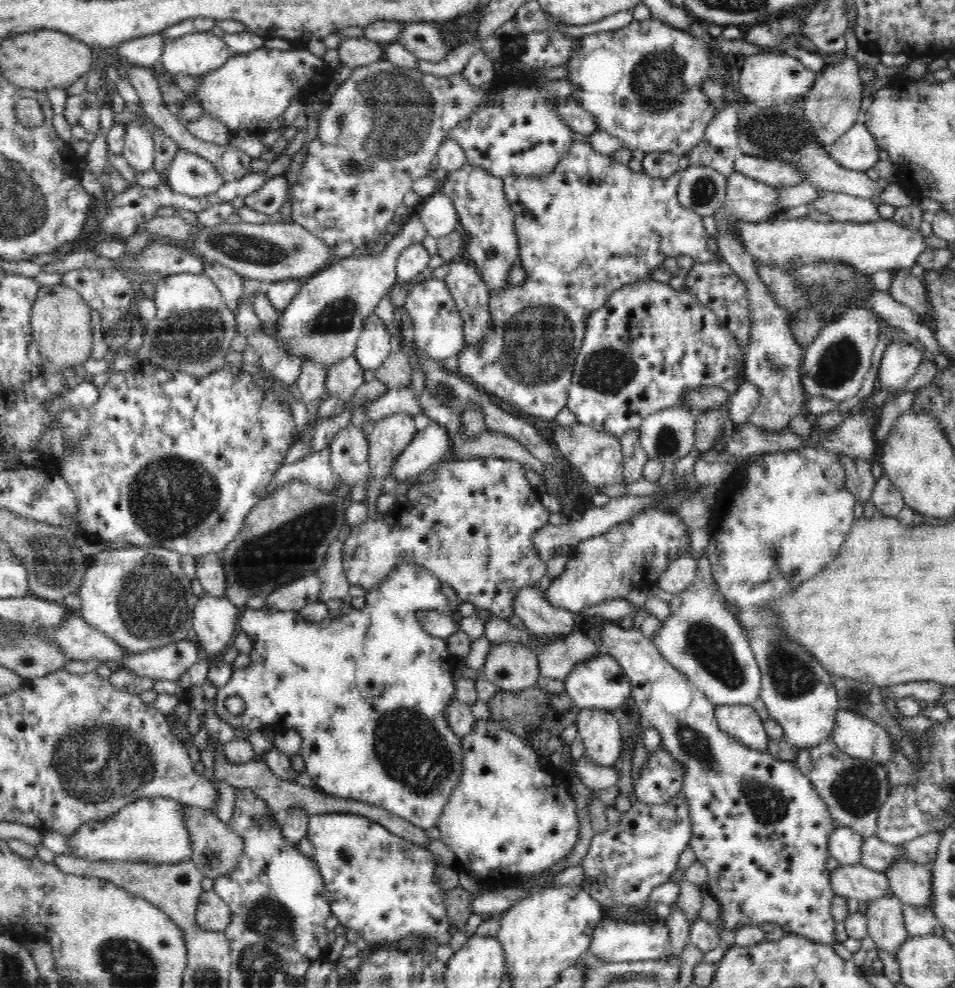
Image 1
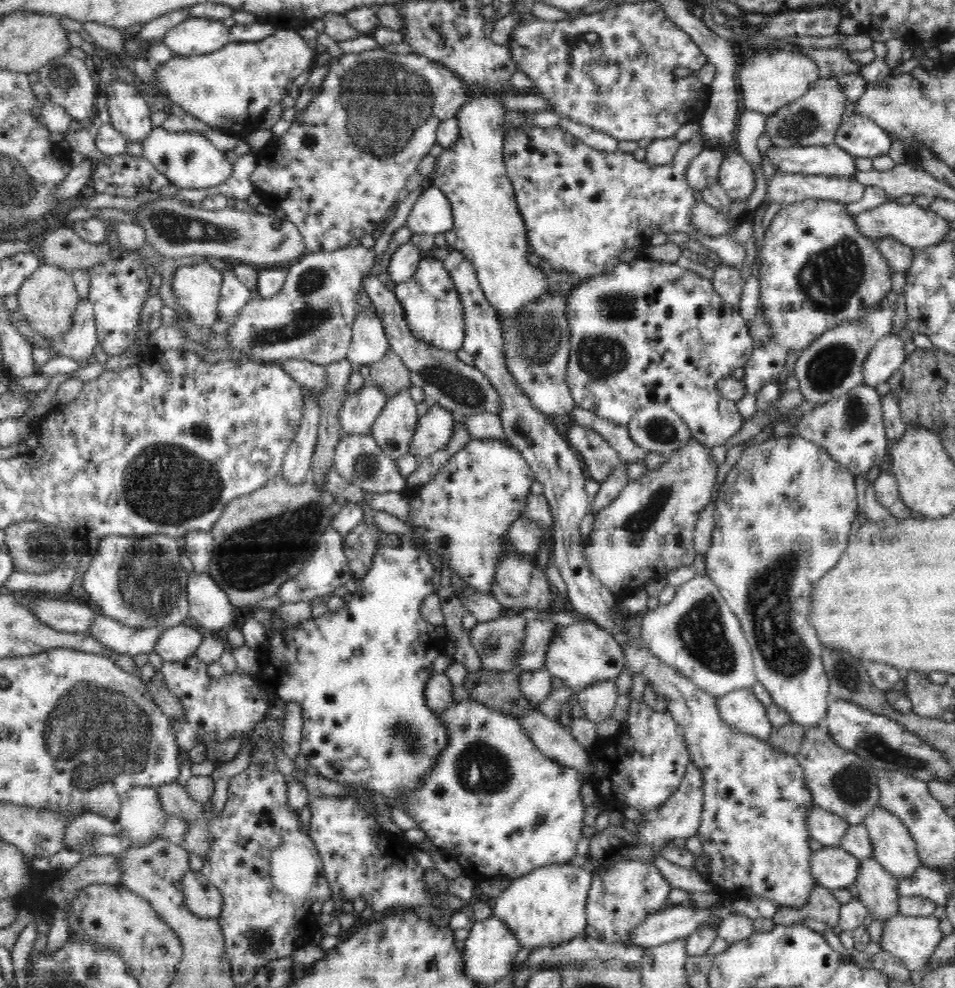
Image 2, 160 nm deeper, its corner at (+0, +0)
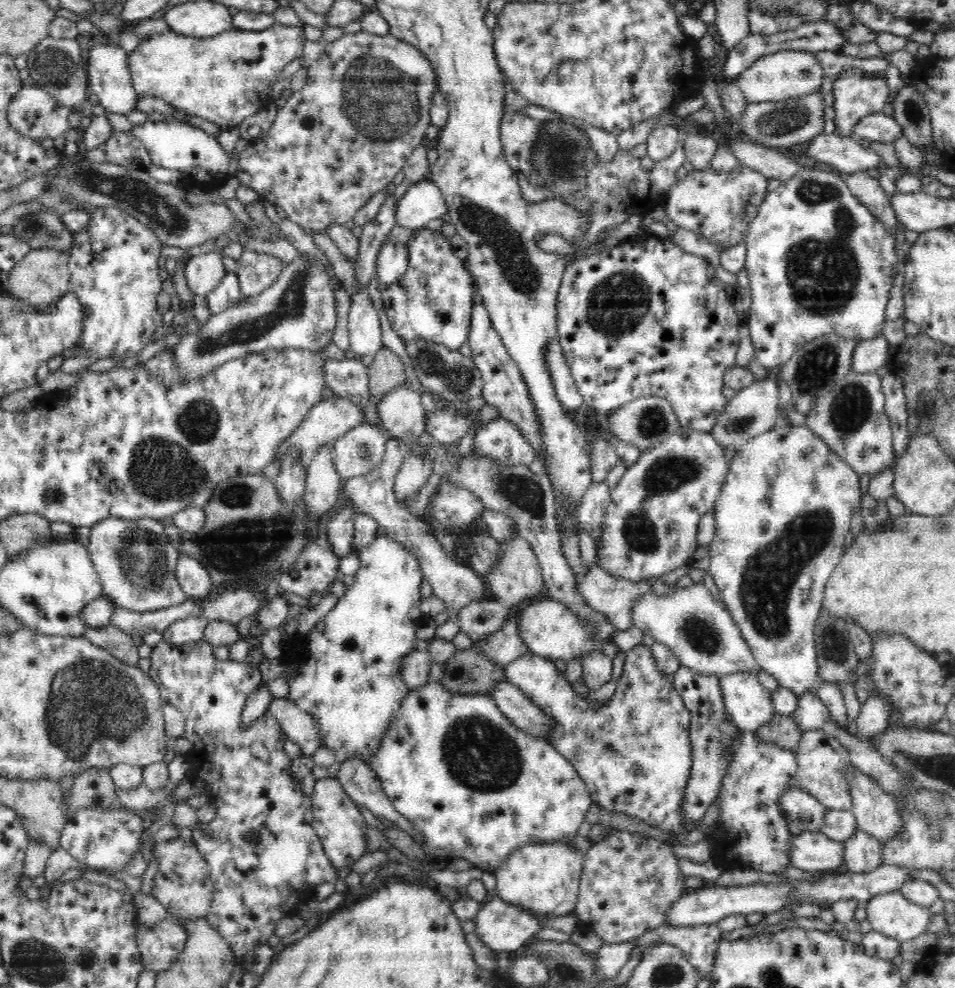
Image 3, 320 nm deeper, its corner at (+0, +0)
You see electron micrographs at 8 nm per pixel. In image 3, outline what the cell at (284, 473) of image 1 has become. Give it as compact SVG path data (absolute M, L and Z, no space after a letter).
M388 439L380 464L377 464L376 468L364 476L344 479L342 488L346 490L346 498L350 498L358 512L375 518L378 528L384 528L384 532L389 538L402 544L418 559L425 581L430 584L434 596L444 603L444 609L446 609L446 612L443 612L444 618L436 620L436 624L440 625L444 624L446 620L456 617L464 606L468 606L472 602L486 600L486 582L463 560L454 560L448 556L440 542L428 530L427 521L412 515L396 498L393 491L394 481L402 463L410 453L412 452L409 452L409 448L404 442Z

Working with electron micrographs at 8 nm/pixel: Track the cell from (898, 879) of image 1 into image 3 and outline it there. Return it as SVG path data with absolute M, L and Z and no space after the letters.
M850 767L845 772L849 782L853 816L859 830L878 839L883 845L902 829L902 817L892 796L880 788L874 779L862 771Z

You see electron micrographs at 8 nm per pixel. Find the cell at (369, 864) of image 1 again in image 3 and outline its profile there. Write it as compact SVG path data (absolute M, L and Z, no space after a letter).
M330 777L315 780L311 803L313 811L311 827L316 831L326 856L336 869L350 869L361 856L369 852L363 833L368 824L356 807L356 803L345 793L340 781Z

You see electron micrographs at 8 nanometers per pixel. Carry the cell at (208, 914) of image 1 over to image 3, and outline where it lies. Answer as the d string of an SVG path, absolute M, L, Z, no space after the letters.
M179 837L162 841L153 847L153 856L158 862L158 871L152 882L151 895L162 903L168 917L204 917L212 904L215 888L210 879L208 861L196 848L195 842Z

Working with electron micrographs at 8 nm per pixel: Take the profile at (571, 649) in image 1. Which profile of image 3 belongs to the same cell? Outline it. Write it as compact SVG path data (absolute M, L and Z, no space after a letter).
M518 619L506 620L503 627L489 634L484 640L473 642L472 646L487 656L488 660L506 666L528 652L525 642L518 634L518 625Z

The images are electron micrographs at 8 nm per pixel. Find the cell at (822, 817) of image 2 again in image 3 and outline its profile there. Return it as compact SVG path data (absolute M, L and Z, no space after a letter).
M800 787L787 788L780 797L779 807L790 823L790 832L819 832L824 823L824 814L828 812L827 806Z

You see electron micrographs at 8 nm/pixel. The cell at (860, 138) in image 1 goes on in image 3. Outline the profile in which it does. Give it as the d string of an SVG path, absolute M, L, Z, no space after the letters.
M880 111L861 119L859 124L852 128L850 138L856 142L862 139L869 142L894 142L903 135L902 126L892 116Z

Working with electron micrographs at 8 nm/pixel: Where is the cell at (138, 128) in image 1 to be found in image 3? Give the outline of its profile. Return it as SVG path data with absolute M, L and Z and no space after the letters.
M94 43L86 61L88 71L89 92L100 99L100 105L108 112L127 117L131 110L137 108L138 95L134 91L130 71L128 71L128 58L120 45L113 43Z

